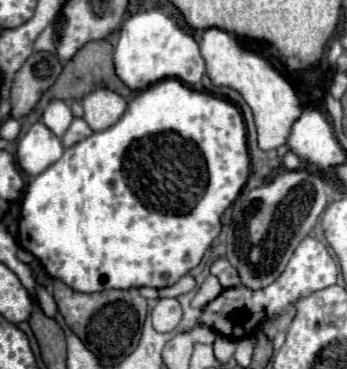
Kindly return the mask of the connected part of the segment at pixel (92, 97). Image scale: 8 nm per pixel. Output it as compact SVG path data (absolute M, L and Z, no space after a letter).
M95 90L81 100L85 110L83 120L93 132L103 132L111 128L127 110L127 100L111 90Z

